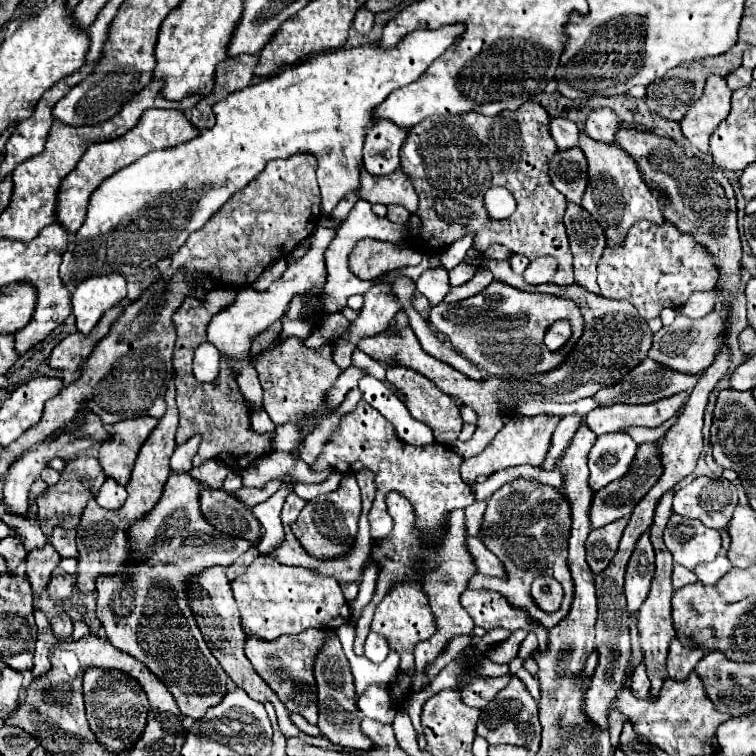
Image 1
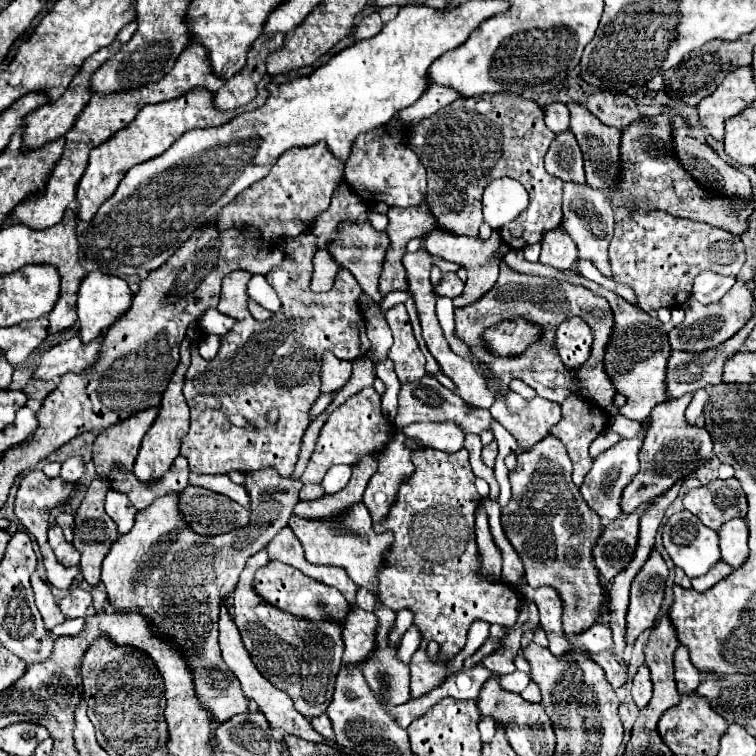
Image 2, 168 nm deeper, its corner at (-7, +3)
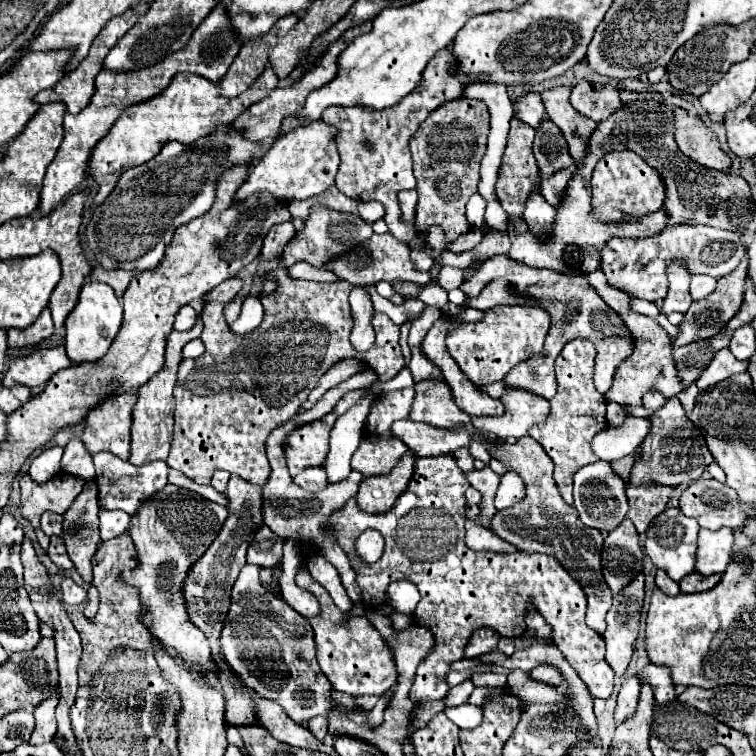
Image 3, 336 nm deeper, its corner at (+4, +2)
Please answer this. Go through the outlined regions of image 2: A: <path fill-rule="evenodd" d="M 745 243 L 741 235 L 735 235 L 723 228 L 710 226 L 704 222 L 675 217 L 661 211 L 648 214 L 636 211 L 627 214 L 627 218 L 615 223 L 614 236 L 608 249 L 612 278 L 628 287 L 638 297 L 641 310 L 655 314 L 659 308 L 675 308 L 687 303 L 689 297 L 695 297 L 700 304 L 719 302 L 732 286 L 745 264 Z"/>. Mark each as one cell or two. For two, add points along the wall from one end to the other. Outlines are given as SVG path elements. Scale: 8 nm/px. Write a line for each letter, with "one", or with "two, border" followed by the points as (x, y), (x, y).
A: two, border (734, 277), (712, 270), (703, 270), (693, 280), (691, 287), (692, 296)

